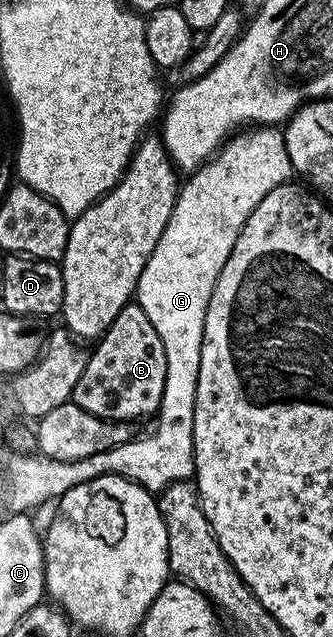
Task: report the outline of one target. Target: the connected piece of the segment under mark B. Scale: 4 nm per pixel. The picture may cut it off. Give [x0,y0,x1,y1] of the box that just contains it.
[71,303,166,423]

